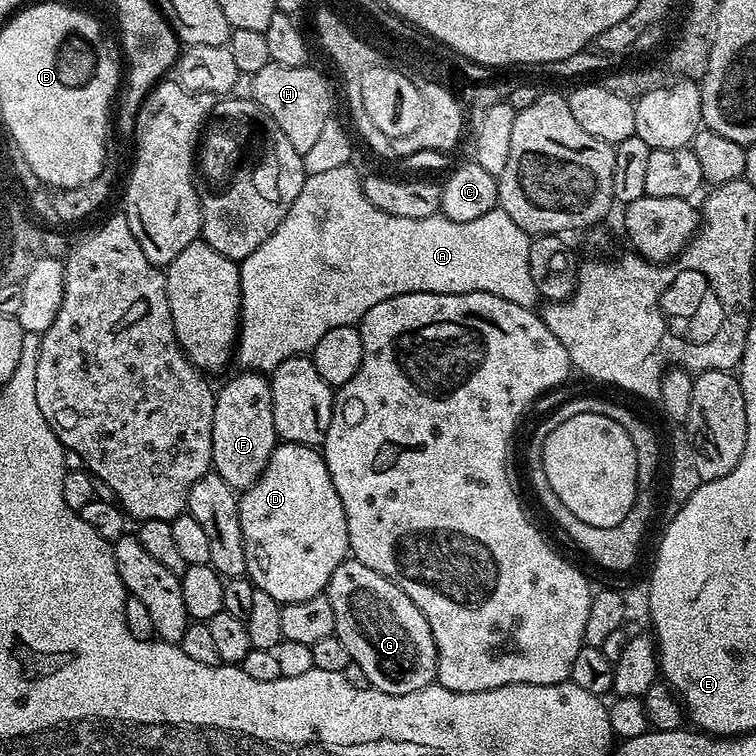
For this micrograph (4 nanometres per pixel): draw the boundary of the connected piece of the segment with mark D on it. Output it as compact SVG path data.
M277 443L270 462L266 462L266 470L262 470L254 486L243 489L239 501L248 579L280 605L306 602L306 598L321 595L334 570L338 570L350 552L346 510L342 510L342 498L338 498L338 490L334 490L323 455L310 444Z

